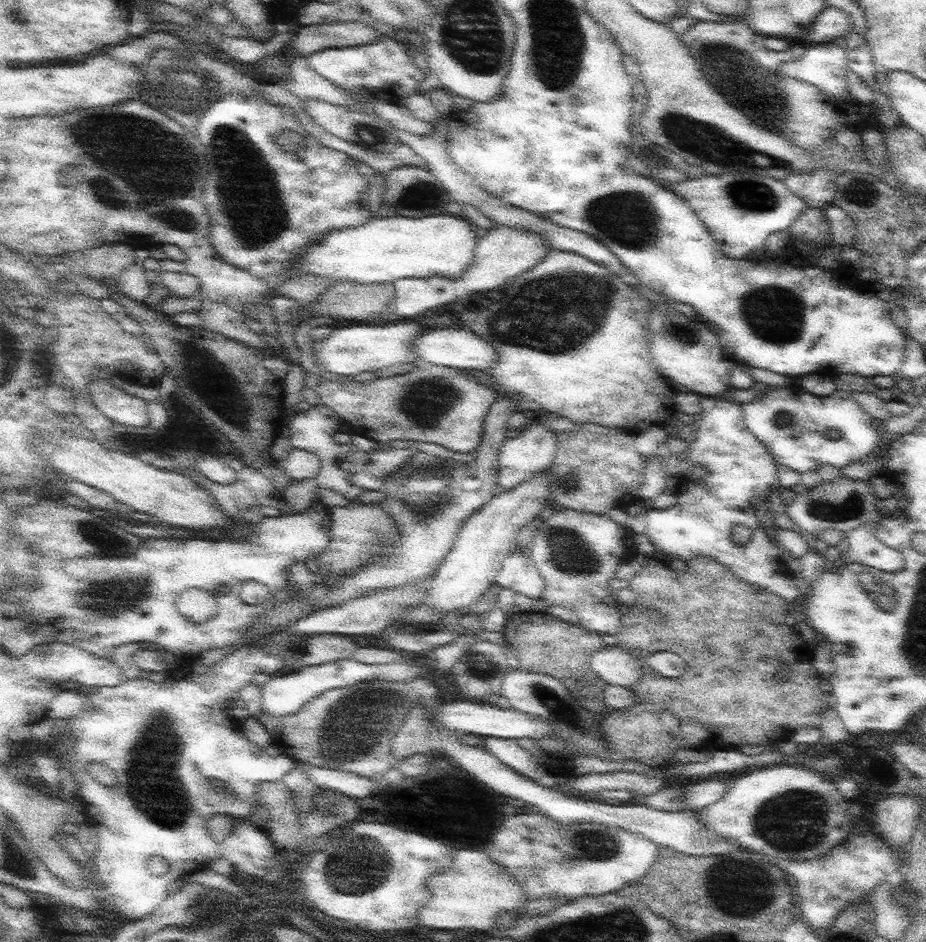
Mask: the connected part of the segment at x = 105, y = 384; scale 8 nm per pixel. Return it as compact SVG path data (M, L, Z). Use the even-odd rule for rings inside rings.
M94 377L88 384L87 392L103 414L114 424L146 427L150 419L148 403L140 396L131 396L128 392L110 384L111 377Z

